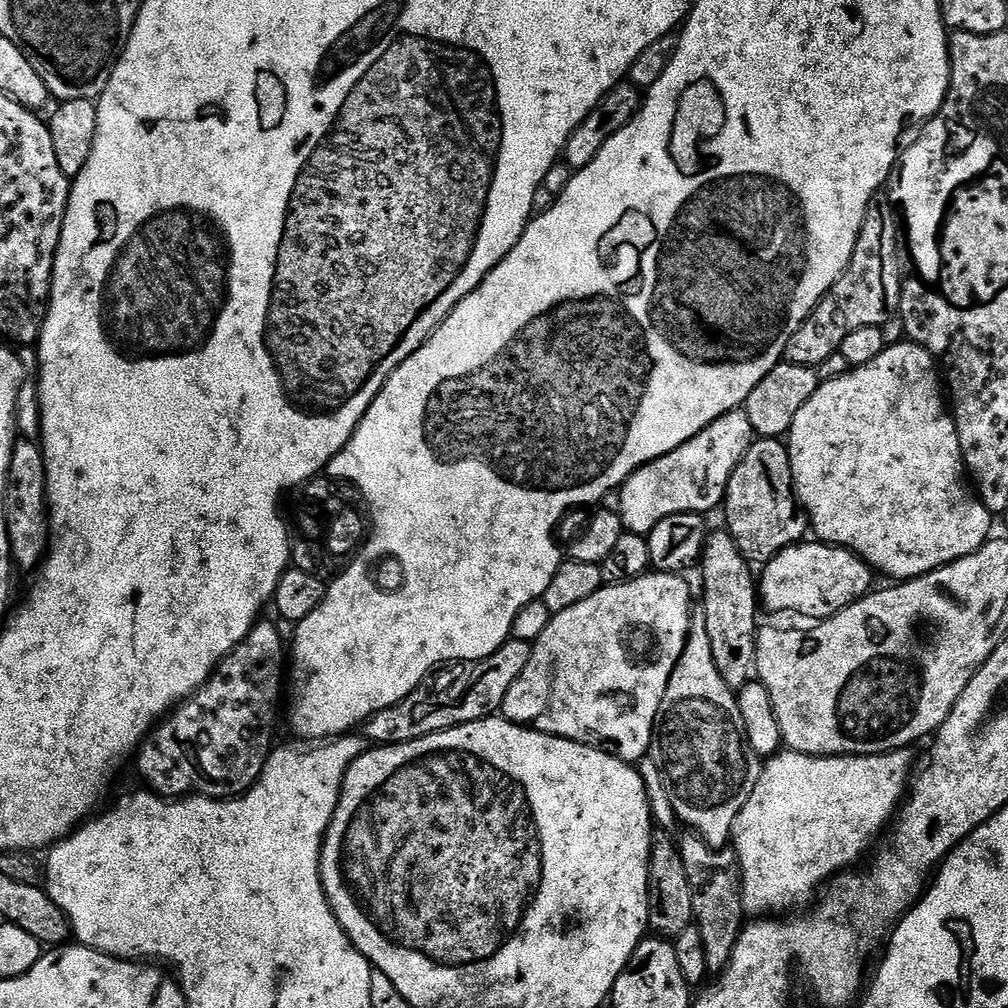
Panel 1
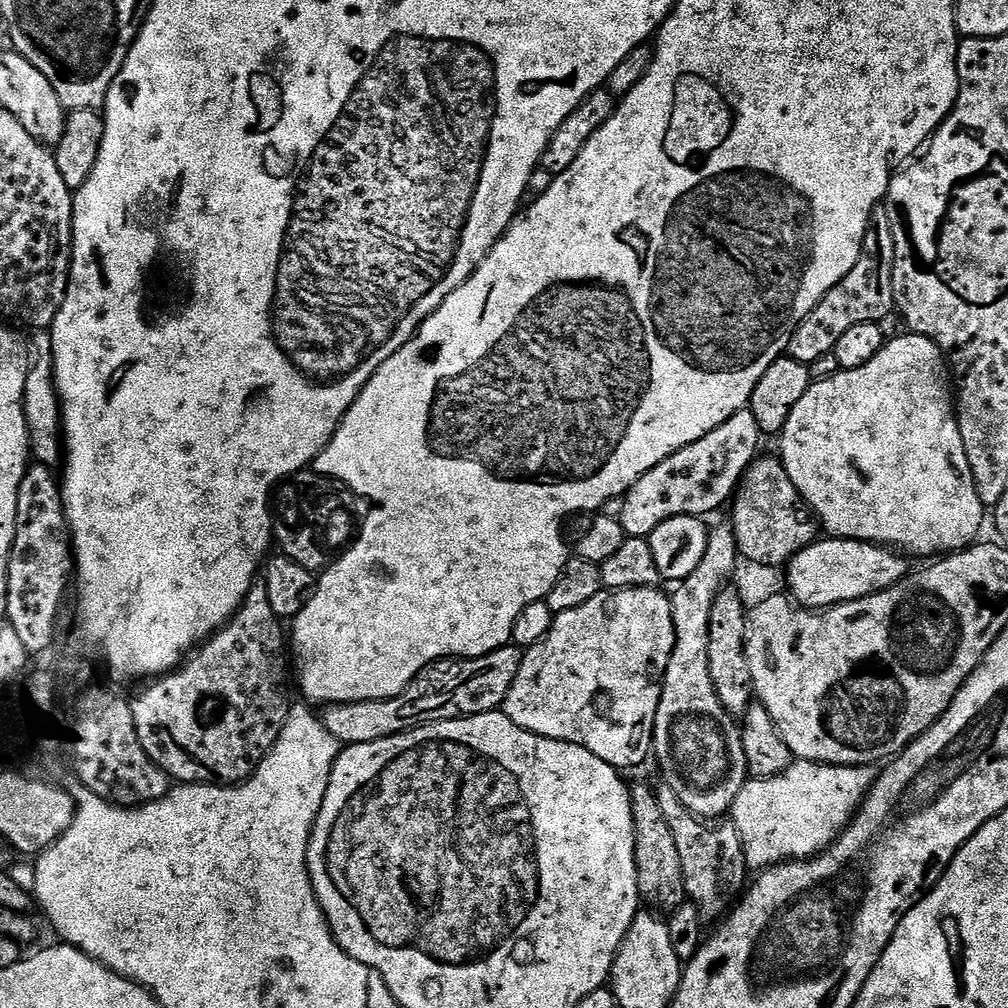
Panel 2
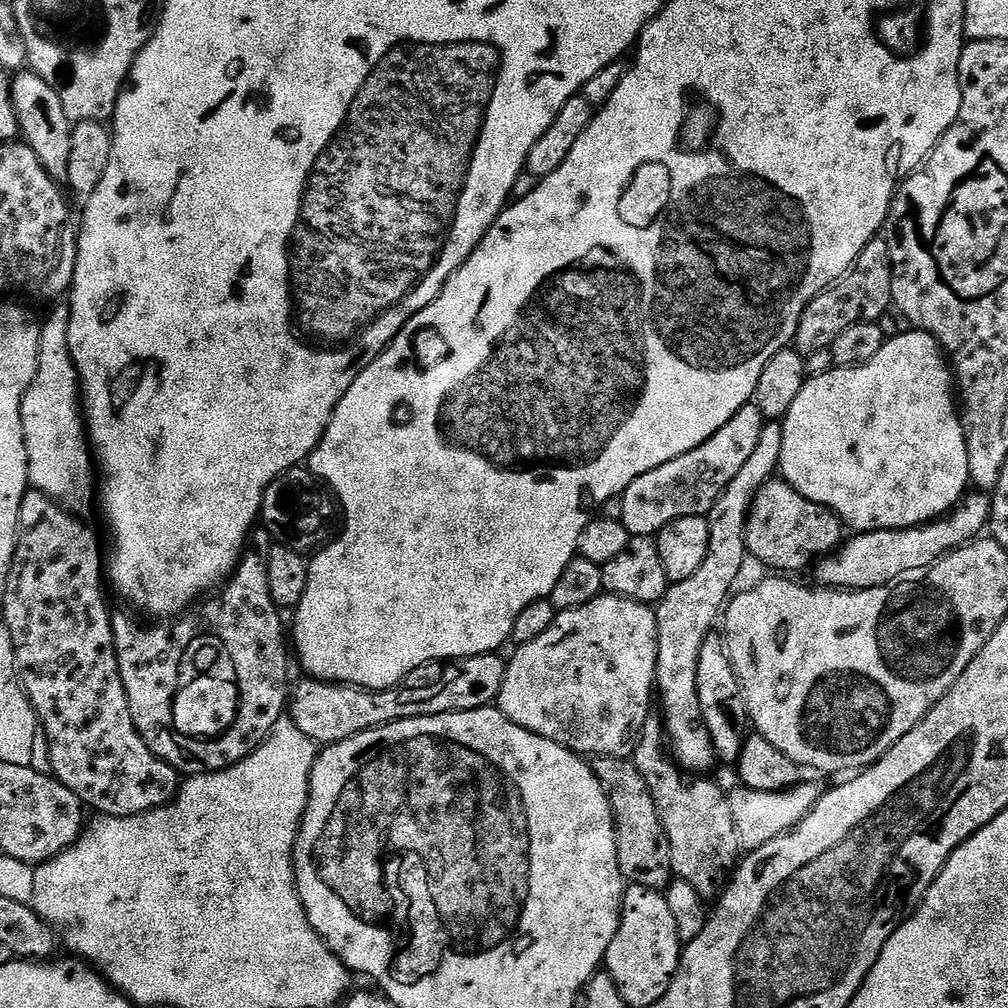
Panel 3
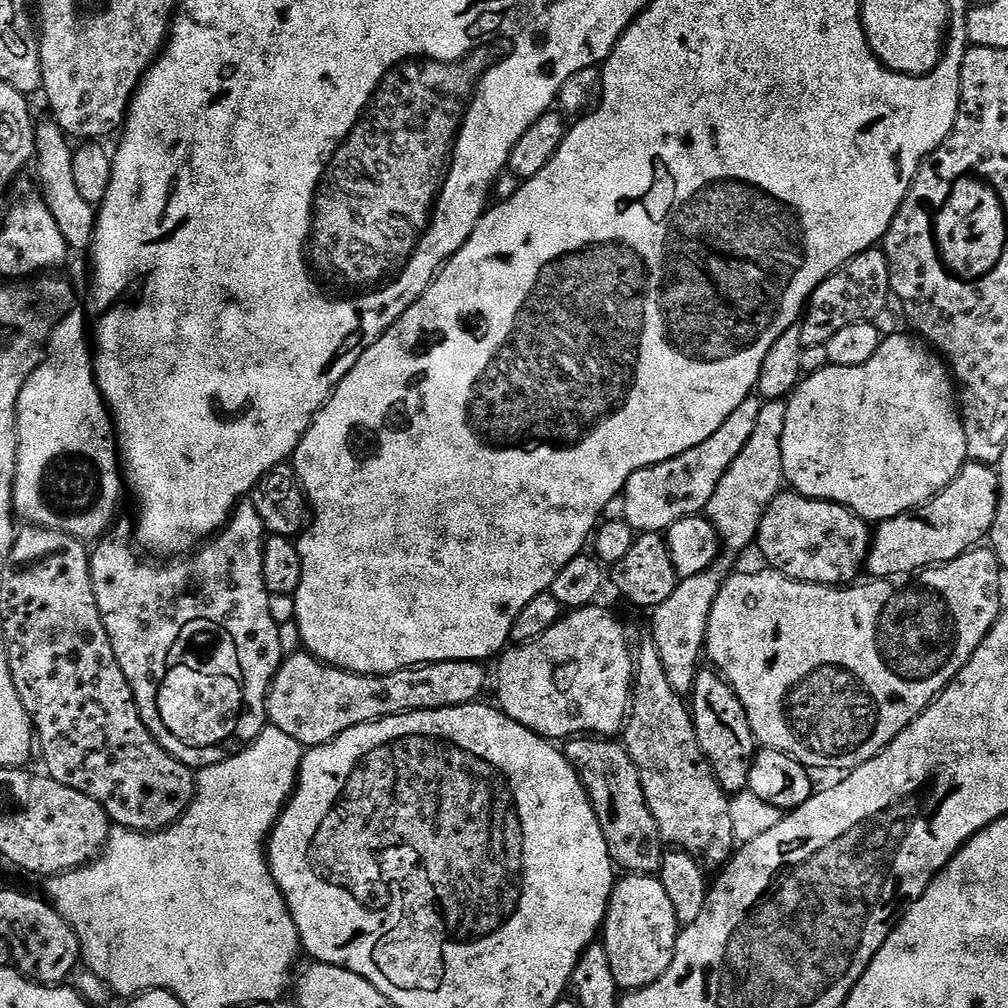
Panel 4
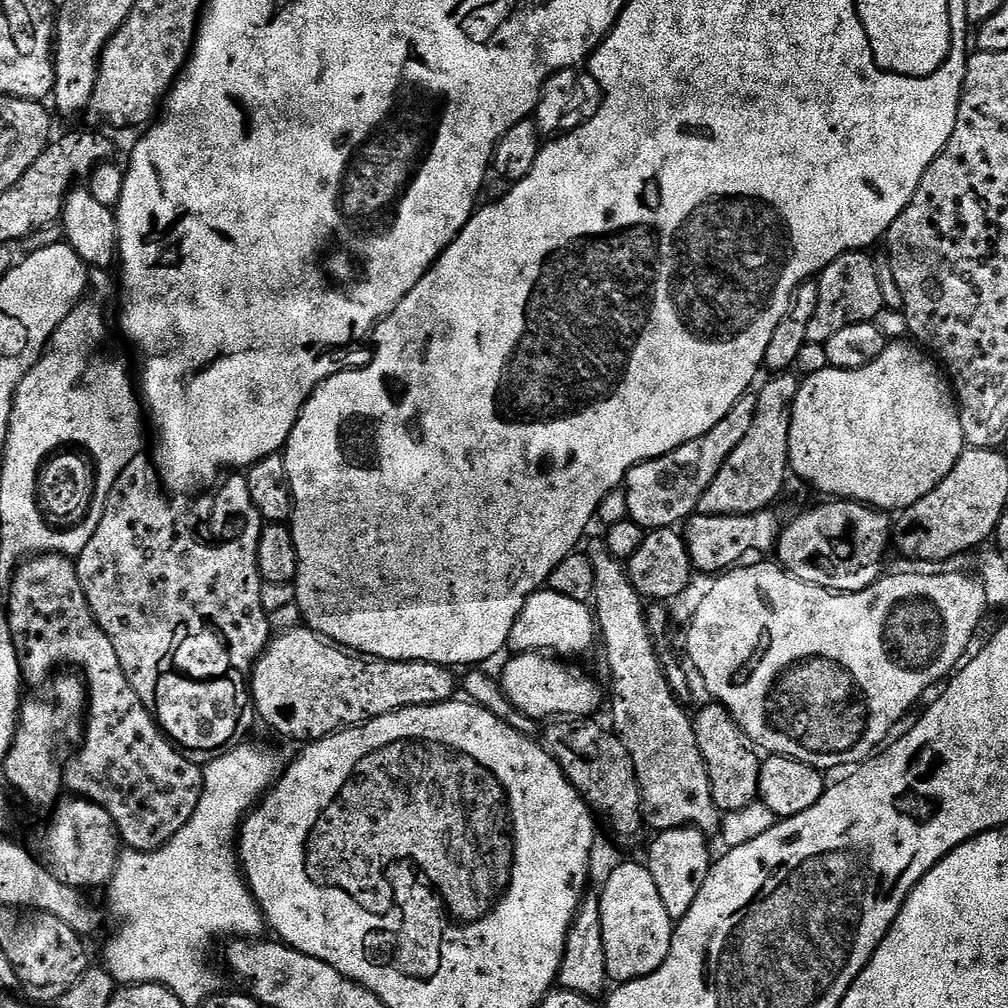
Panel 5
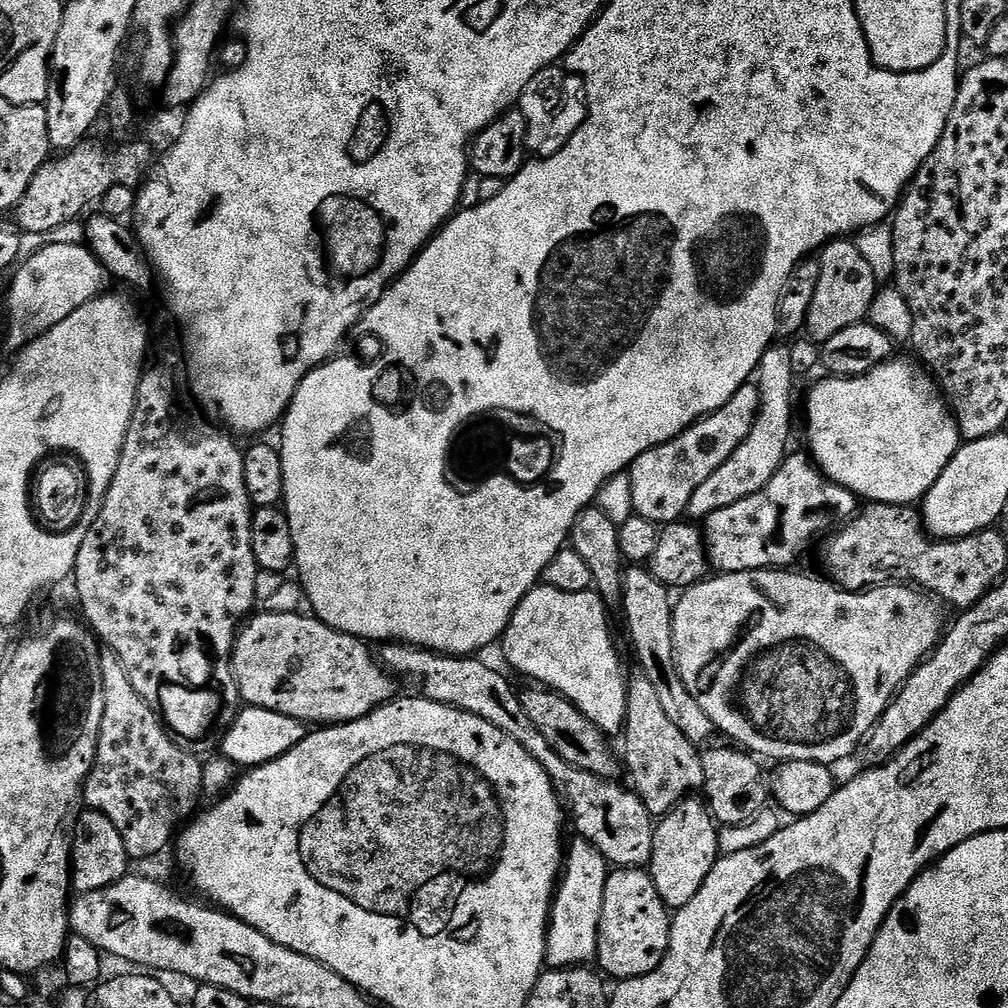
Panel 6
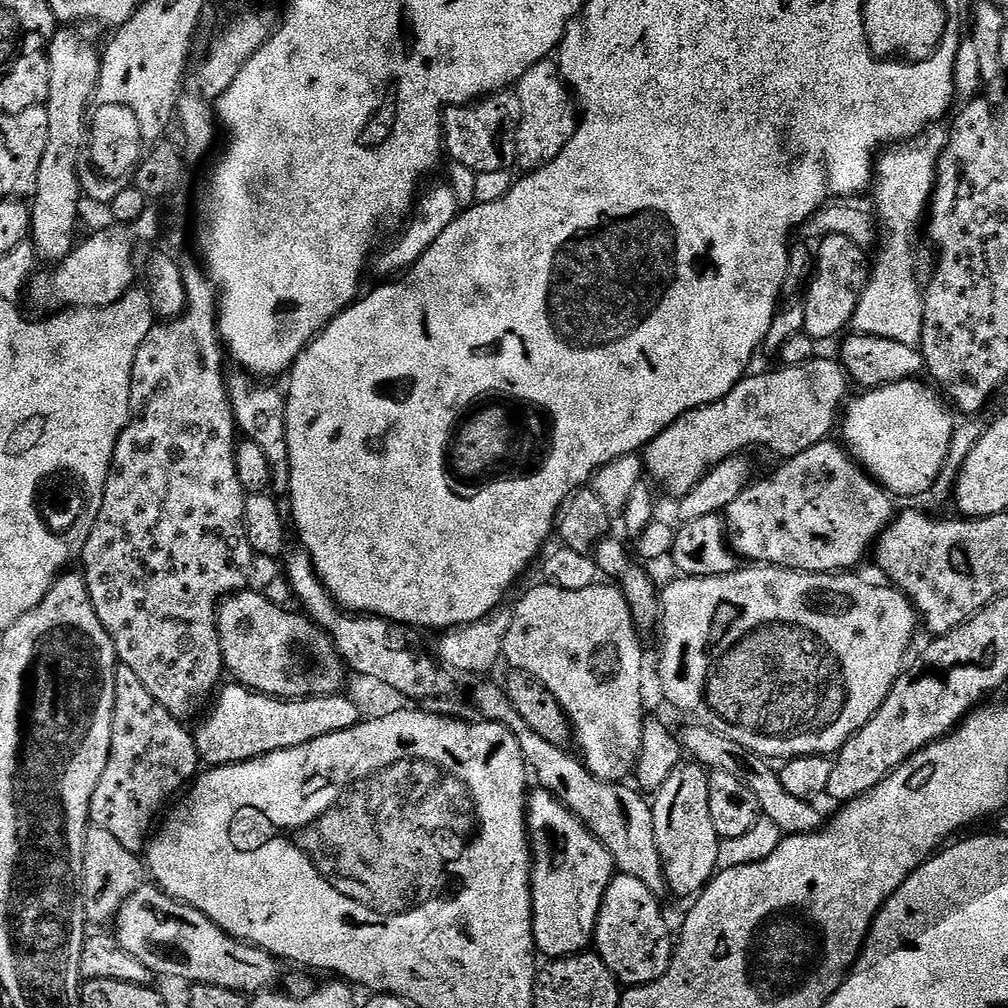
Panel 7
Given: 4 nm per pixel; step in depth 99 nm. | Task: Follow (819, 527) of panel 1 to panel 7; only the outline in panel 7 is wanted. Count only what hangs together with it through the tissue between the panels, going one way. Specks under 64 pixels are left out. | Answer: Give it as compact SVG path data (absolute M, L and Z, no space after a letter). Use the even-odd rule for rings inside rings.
M923 379L899 380L881 388L870 388L861 391L861 396L853 395L847 401L842 412L842 428L844 424L843 443L849 452L856 457L872 479L892 493L893 497L920 496L929 491L938 478L942 466L948 457L954 412L946 403L945 397L935 387L923 384Z

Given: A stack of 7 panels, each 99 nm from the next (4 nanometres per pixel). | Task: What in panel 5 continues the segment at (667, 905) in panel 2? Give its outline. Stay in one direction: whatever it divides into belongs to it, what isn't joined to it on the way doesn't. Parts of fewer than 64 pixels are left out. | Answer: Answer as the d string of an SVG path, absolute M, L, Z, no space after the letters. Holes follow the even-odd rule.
M556 718L545 723L542 743L548 752L558 762L558 766L566 774L569 782L579 790L580 797L591 807L593 813L601 821L609 820L612 823L612 836L624 848L632 848L640 840L640 835L646 832L646 817L640 799L640 783L638 774L634 770L634 758L626 750L615 731L595 724L592 718Z

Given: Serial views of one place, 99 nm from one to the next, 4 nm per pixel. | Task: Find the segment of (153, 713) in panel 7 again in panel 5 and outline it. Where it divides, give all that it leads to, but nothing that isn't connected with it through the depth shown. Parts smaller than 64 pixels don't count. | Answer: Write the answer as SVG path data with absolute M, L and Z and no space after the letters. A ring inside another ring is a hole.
M45 552L42 556L25 560L16 569L16 577L6 590L6 596L10 634L14 638L23 683L43 686L57 670L63 669L60 668L63 664L73 664L76 667L73 669L82 673L88 685L88 710L82 743L75 749L76 756L70 757L63 765L65 789L102 806L102 810L110 814L121 841L131 851L153 852L166 846L166 842L170 842L170 838L174 838L174 834L190 822L194 810L198 810L198 798L202 798L204 789L204 770L193 760L187 760L184 753L161 732L156 717L149 712L142 698L134 694L122 670L122 662L118 662L118 654L114 654L114 645L110 638L106 638L102 626L98 626L86 602L86 594L76 573L75 559L59 552Z

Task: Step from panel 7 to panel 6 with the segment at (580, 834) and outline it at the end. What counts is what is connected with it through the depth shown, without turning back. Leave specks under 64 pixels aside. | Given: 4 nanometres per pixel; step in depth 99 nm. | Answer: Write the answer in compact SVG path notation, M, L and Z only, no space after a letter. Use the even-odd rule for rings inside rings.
M576 838L573 844L567 845L566 859L562 865L562 875L548 922L548 968L588 966L596 960L609 871L608 861L589 840Z

